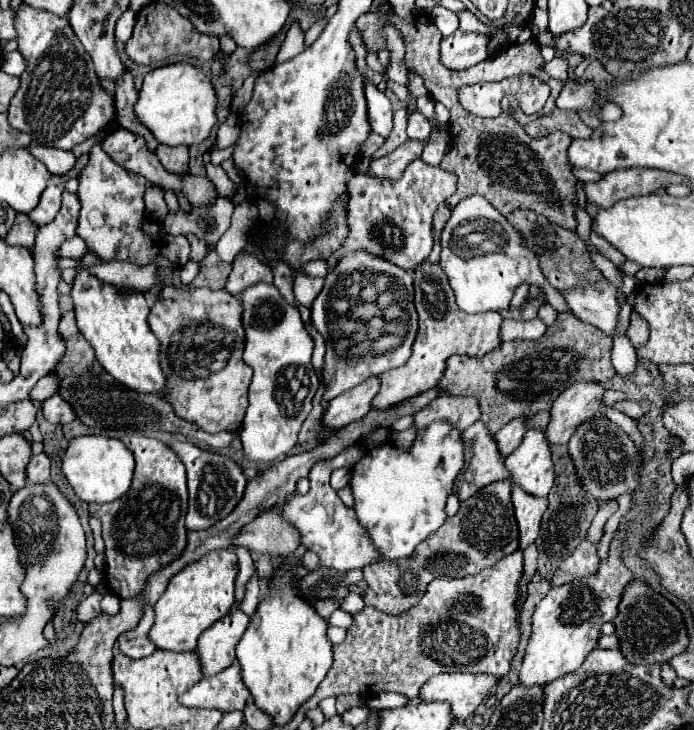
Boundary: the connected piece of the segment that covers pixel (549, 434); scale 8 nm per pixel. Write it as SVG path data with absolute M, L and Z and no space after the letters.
M581 381L577 385L569 385L569 389L565 389L565 393L553 401L549 411L551 419L545 429L545 439L549 445L569 443L575 427L597 415L603 393L605 389L599 383Z

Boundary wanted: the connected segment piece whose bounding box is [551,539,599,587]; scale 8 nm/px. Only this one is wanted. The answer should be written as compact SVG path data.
M587 539L579 543L579 547L569 555L563 563L561 569L553 573L551 587L565 585L569 581L575 581L577 577L589 577L599 569L599 557L597 557L597 545L591 545Z

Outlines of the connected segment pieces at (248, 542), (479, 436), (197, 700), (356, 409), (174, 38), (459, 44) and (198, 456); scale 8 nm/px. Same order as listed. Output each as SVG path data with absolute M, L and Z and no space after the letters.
M269 509L241 529L231 541L233 547L245 547L257 555L289 557L299 547L299 533L293 525L281 521L277 509Z
M475 421L469 429L465 429L461 433L461 439L467 445L465 453L469 453L469 461L465 463L465 469L457 475L455 495L459 497L459 501L469 499L483 485L499 479L509 479L503 459L497 455L497 443L481 421Z
M231 665L229 669L195 683L179 701L185 707L211 707L229 713L243 711L249 697L249 689L241 681L239 665Z
M369 377L351 391L341 393L329 401L329 407L321 415L321 427L341 429L353 421L363 419L371 411L371 401L379 391L379 377Z
M151 3L139 11L137 25L133 29L131 39L125 43L125 53L137 65L151 65L155 61L169 59L173 55L185 55L199 61L209 61L219 53L219 37L199 33L193 29L193 23L187 17L181 17L167 3Z
M455 31L441 41L441 61L449 69L469 69L475 63L487 59L487 35Z
M169 441L169 449L177 453L177 457L183 461L187 467L187 485L189 485L189 511L187 511L187 527L191 531L195 529L209 529L217 521L225 519L241 501L245 487L247 487L247 477L243 469L229 457L203 451L191 441Z

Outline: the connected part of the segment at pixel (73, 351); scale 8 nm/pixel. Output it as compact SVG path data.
M67 311L61 315L59 321L59 333L65 339L65 357L57 363L57 369L53 369L53 375L59 375L59 389L57 393L73 407L75 415L79 421L83 421L87 427L93 429L123 429L131 433L151 433L151 431L167 431L175 435L183 435L191 441L211 445L213 449L223 449L229 447L233 435L231 433L207 433L199 429L193 423L185 423L181 417L175 415L173 407L163 401L159 395L141 395L133 393L133 389L117 383L109 373L101 369L97 363L93 349L81 331L75 325L75 311Z

